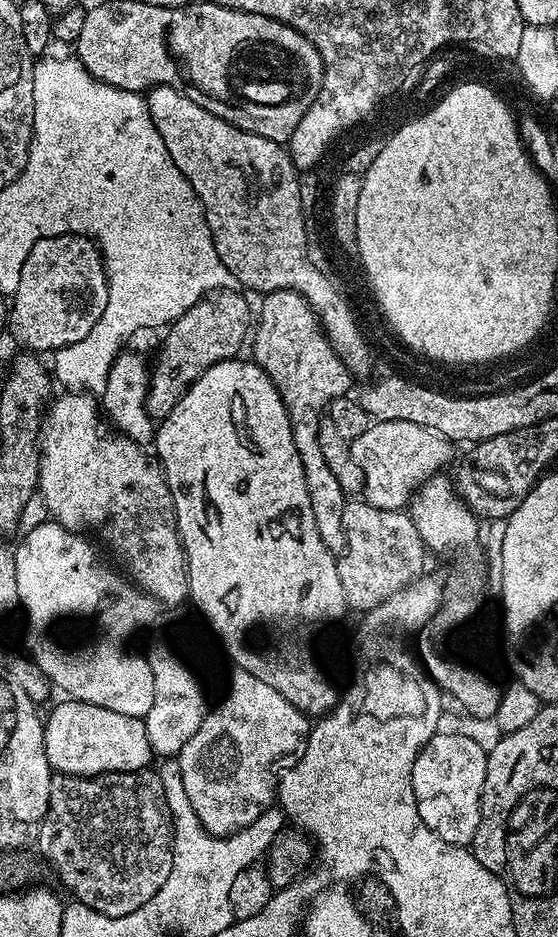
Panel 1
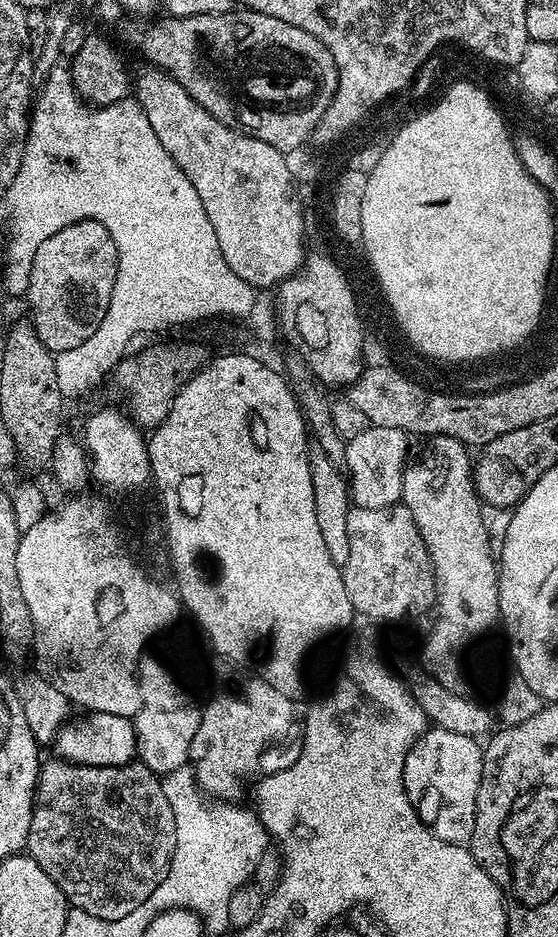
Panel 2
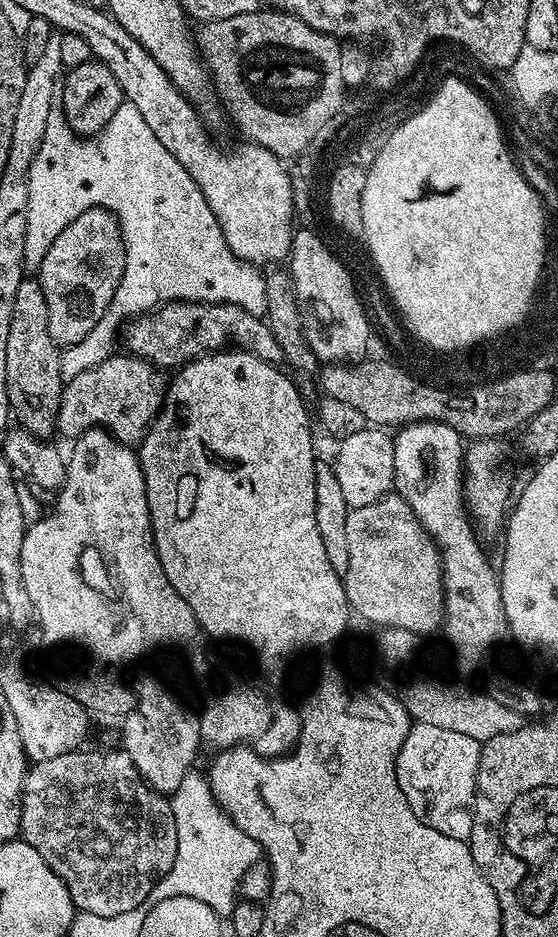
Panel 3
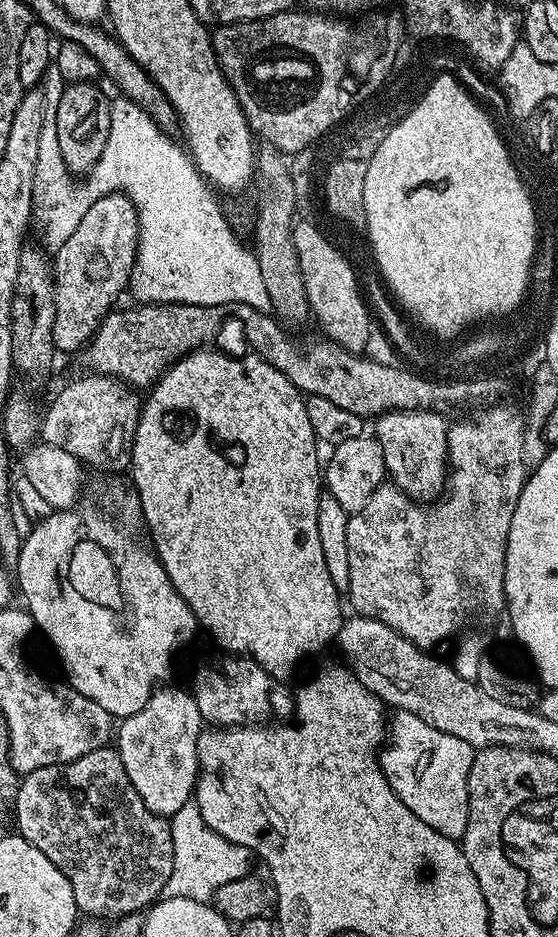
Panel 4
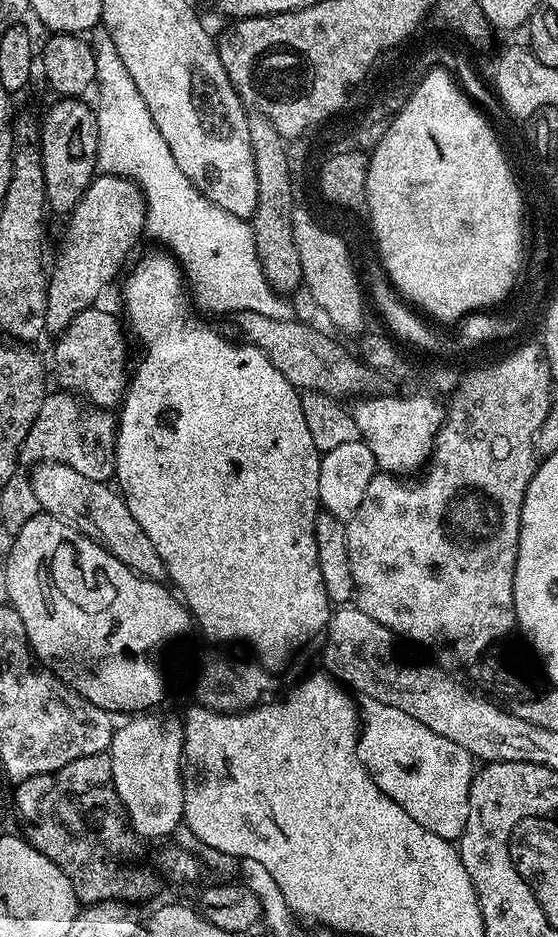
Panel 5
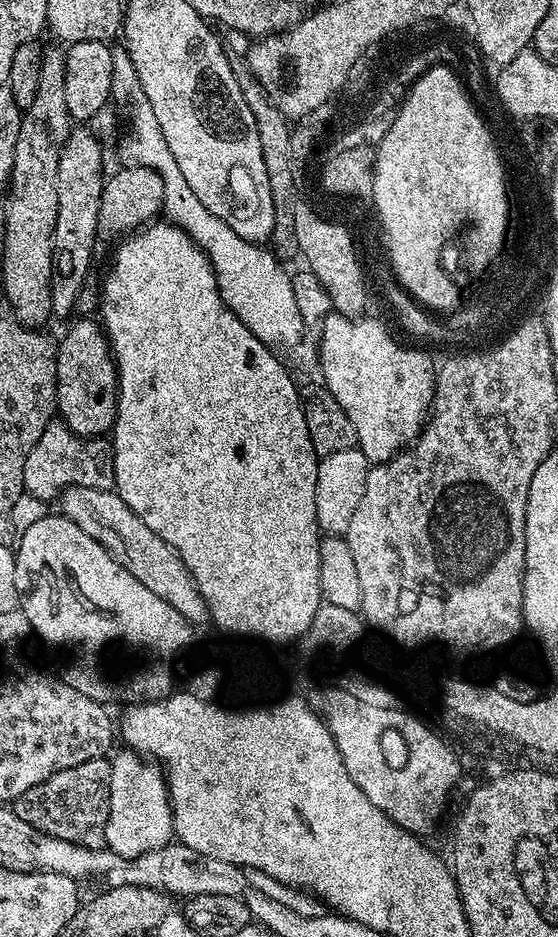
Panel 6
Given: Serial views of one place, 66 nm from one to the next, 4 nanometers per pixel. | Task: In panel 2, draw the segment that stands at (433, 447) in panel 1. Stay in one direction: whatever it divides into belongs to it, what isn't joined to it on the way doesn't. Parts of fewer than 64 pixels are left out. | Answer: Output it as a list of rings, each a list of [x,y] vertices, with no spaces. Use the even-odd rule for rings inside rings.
[[[370,426],[358,438],[347,441],[344,464],[350,481],[350,500],[355,507],[378,510],[401,503],[404,469],[410,460],[408,440],[409,433],[402,430]]]

